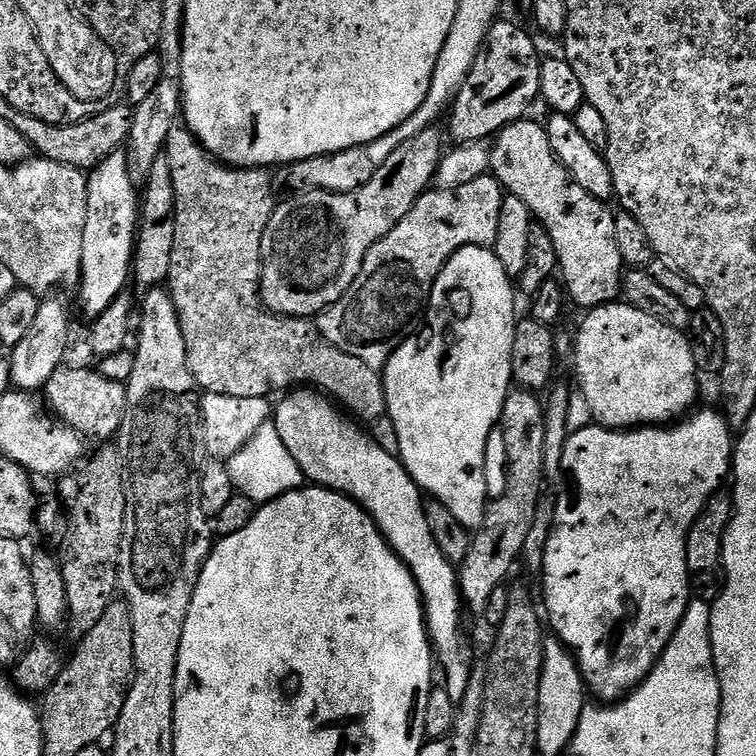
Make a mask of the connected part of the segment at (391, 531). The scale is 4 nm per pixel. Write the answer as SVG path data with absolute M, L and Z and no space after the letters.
M292 390L281 400L284 401L274 408L274 423L282 443L286 445L286 450L290 450L294 462L298 462L305 481L350 497L379 526L382 535L388 539L389 546L408 567L410 574L416 579L416 585L420 587L420 598L424 601L424 619L428 625L428 638L439 667L441 664L448 671L442 680L443 687L449 690L463 689L472 677L474 661L468 653L468 644L464 641L464 628L460 625L462 597L458 568L448 561L442 550L438 550L438 542L434 542L434 534L430 534L430 522L426 518L424 509L426 500L419 486L412 481L412 475L404 469L403 464L393 453L391 456L382 445L372 444L371 438L360 429L363 427L355 419L345 415L327 395L316 390Z

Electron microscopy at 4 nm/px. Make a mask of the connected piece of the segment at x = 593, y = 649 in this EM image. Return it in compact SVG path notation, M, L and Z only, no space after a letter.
M701 407L693 411L683 422L673 423L671 426L649 426L647 428L633 428L631 430L617 430L615 428L602 428L589 426L571 433L566 442L566 450L562 454L562 466L567 483L572 488L572 496L564 494L557 506L555 528L546 542L544 571L544 604L546 620L552 628L555 637L564 645L571 648L584 682L589 693L597 696L600 702L615 702L624 699L650 674L656 660L666 650L670 638L678 630L682 618L688 609L688 601L693 599L692 584L688 580L688 567L686 566L686 542L694 522L707 506L708 499L721 491L720 484L729 479L732 471L732 454L734 451L734 432L724 419L723 411Z

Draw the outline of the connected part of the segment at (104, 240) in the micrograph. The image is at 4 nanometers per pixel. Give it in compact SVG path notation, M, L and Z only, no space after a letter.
M127 151L110 154L97 168L87 173L86 226L82 234L80 263L80 304L88 318L95 318L109 308L130 284L132 258L136 250L136 230L140 226L141 193L132 175Z

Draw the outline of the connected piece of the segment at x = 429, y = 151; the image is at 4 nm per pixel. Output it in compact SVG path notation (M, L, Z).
M429 126L418 134L414 134L414 138L409 138L406 142L402 142L402 146L398 146L398 150L394 150L394 154L390 154L390 158L386 158L386 162L378 165L376 173L370 178L370 182L366 182L366 186L362 186L358 190L347 192L346 194L301 192L293 195L291 198L285 199L288 200L285 204L284 201L277 203L276 209L272 212L270 222L266 226L266 234L262 234L262 250L260 251L260 301L264 304L265 308L273 316L315 318L330 306L334 306L334 302L342 299L354 286L354 278L358 278L358 274L362 270L362 262L366 262L368 251L382 238L386 238L386 234L390 234L390 230L394 230L394 226L398 226L398 222L402 222L402 218L406 218L406 214L410 214L410 210L418 202L418 198L433 187L436 179L436 171L440 165L440 157L444 155L445 151L446 143L444 144L443 134L436 129L436 126Z

